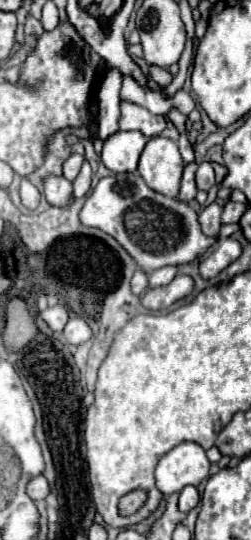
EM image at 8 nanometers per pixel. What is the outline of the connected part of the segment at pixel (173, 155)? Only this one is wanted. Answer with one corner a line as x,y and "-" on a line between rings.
151,137
139,159
139,175
149,189
167,197
177,197
183,173
183,159
175,141
167,137

